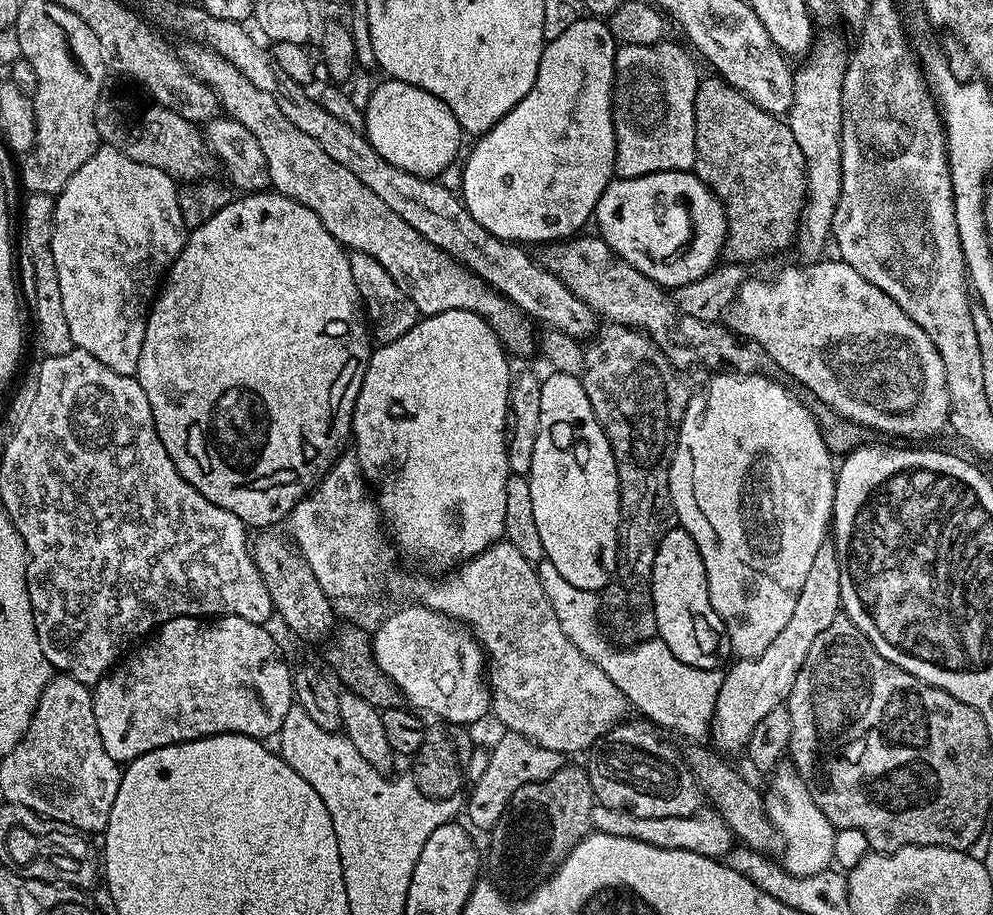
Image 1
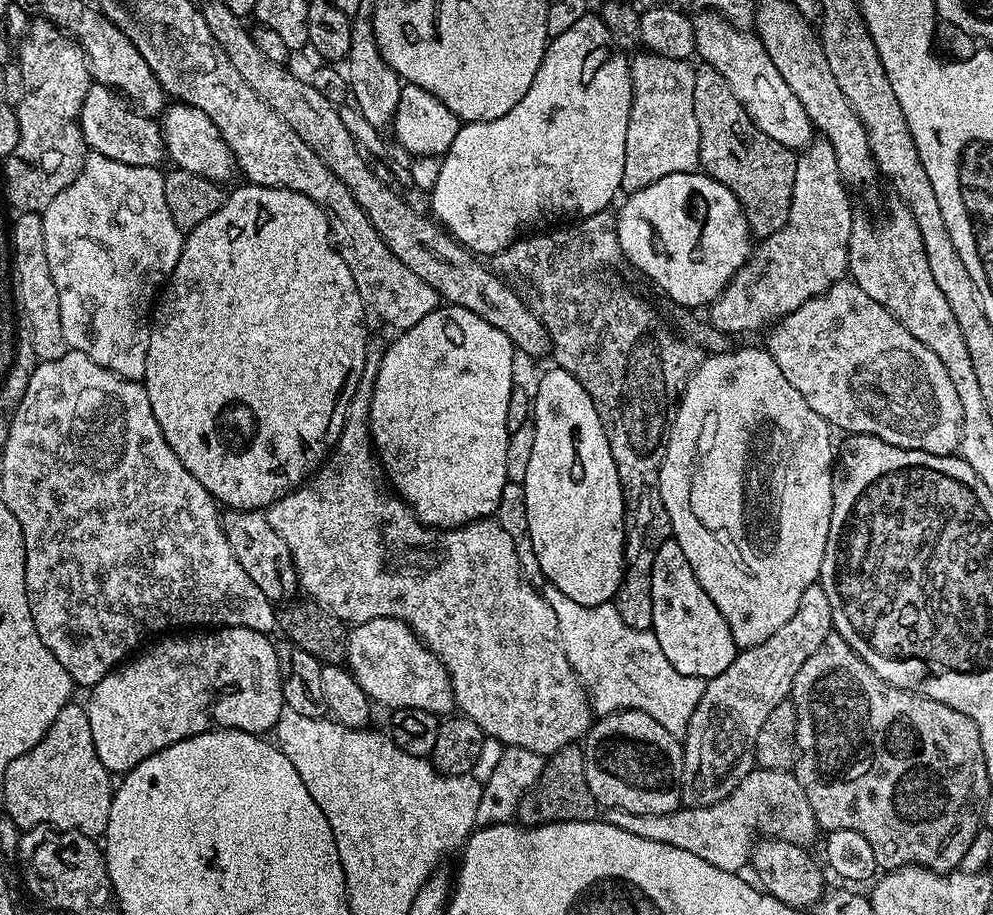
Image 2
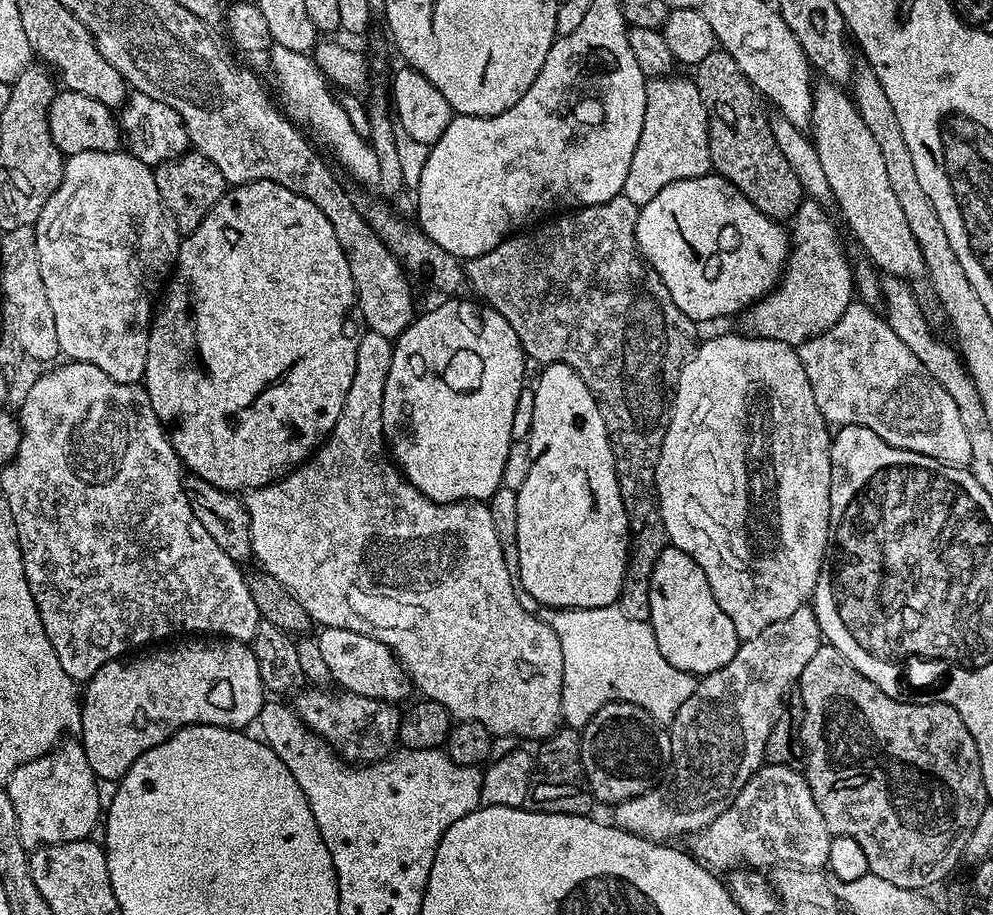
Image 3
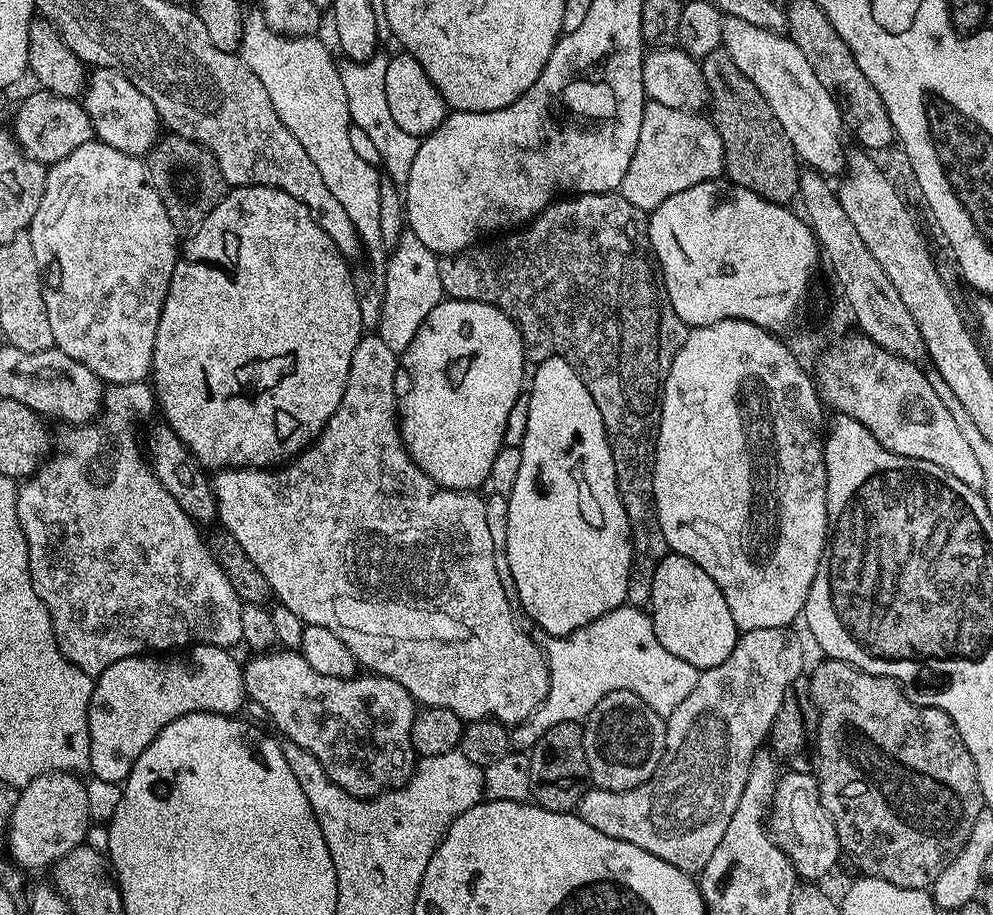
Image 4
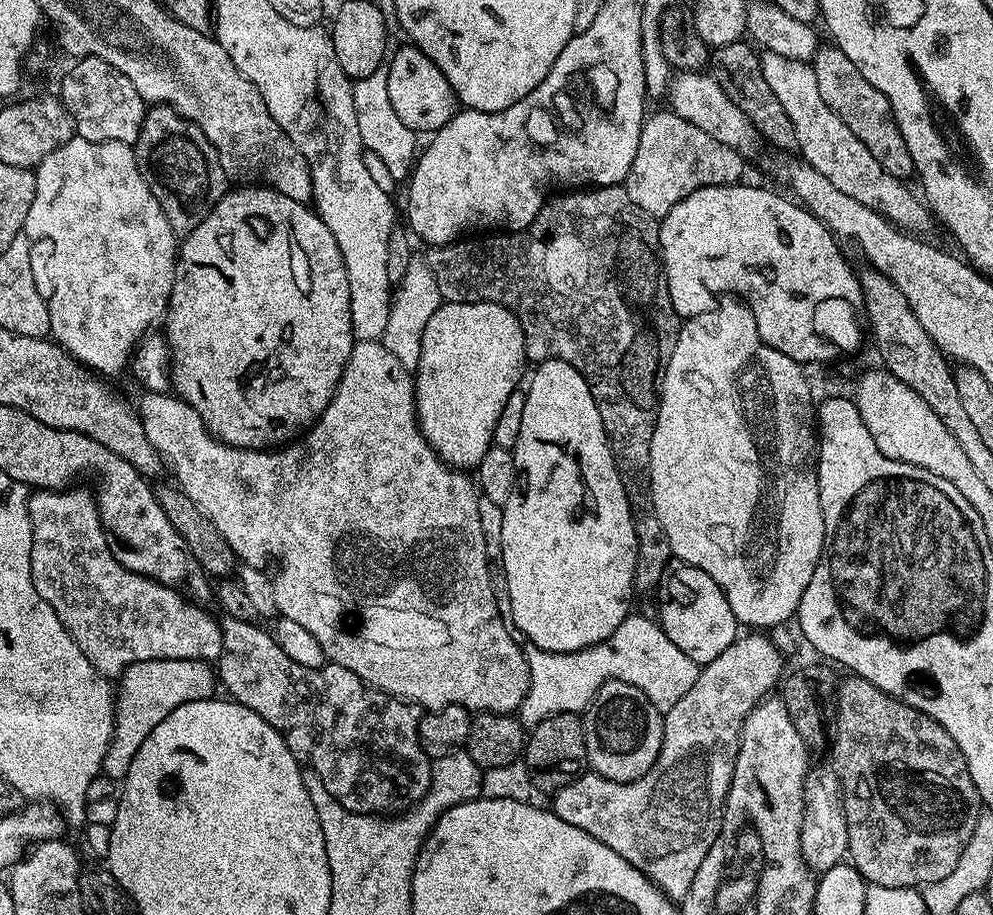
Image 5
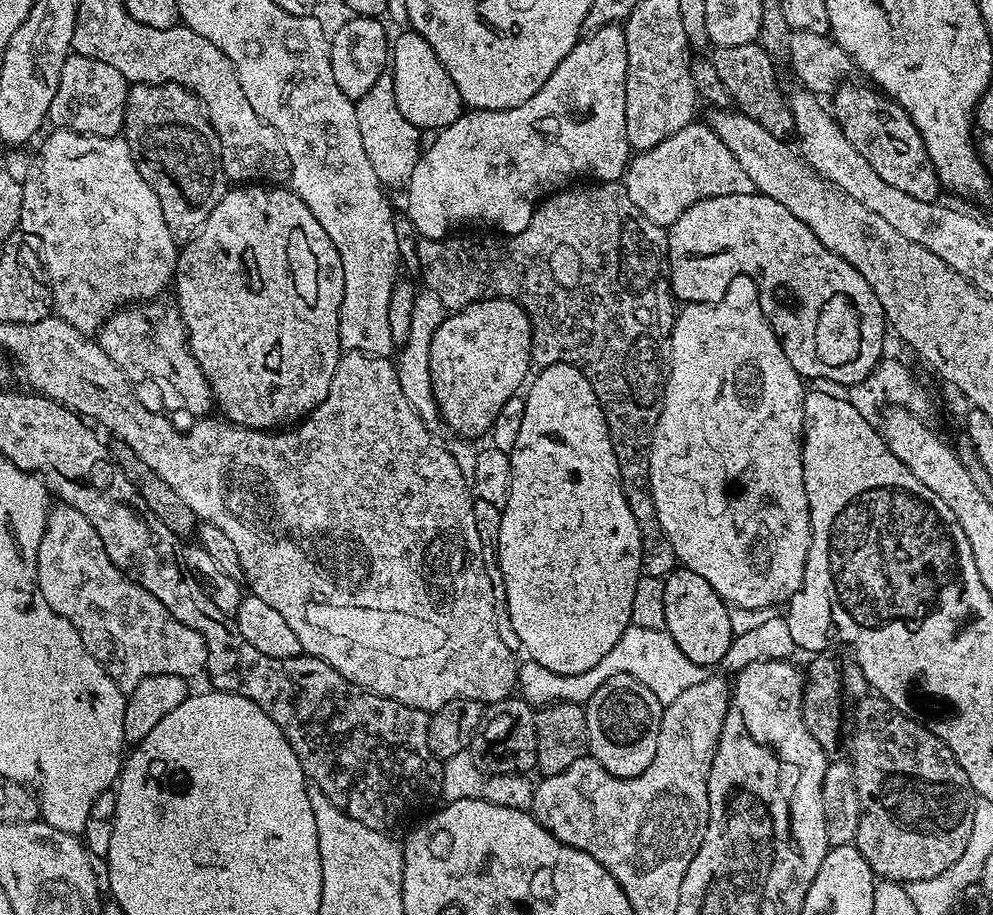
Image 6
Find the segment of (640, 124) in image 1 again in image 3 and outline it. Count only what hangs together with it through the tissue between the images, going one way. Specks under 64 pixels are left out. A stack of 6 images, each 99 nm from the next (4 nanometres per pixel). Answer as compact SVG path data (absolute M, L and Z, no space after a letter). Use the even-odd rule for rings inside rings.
M676 75L658 76L646 83L646 118L642 118L642 134L638 134L638 146L634 158L630 158L630 174L626 174L622 193L638 206L650 202L670 182L693 180L713 171L702 94L698 94L695 79Z

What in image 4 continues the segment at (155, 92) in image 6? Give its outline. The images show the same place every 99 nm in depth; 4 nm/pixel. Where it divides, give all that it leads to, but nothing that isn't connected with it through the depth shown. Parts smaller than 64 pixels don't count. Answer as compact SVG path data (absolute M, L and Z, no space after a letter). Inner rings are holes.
M168 134L157 140L156 147L146 157L146 167L148 179L152 181L158 198L162 198L170 222L180 234L199 228L226 191L224 175L220 173L216 159L201 144L195 144L184 136Z

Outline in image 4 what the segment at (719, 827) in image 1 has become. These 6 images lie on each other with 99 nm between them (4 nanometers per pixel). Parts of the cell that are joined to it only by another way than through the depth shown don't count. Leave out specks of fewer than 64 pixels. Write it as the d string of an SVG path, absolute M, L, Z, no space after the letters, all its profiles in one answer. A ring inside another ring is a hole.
M788 770L781 775L770 809L770 831L772 839L790 858L797 873L808 879L805 881L820 882L816 880L822 879L842 857L836 827L822 804L820 781L812 772Z

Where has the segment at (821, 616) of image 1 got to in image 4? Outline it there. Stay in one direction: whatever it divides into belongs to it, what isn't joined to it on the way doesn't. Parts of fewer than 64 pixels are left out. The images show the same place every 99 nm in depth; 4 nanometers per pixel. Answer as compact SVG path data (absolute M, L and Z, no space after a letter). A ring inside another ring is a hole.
M763 628L750 630L737 639L734 650L726 662L701 671L698 686L666 717L665 752L658 762L658 770L646 782L625 792L612 792L606 788L589 787L578 805L578 815L594 830L622 842L630 842L689 874L703 872L710 854L718 850L726 826L734 810L738 810L738 798L746 786L746 778L752 769L760 748L769 739L772 723L782 706L782 698L793 687L804 668L804 644L800 636L787 628Z

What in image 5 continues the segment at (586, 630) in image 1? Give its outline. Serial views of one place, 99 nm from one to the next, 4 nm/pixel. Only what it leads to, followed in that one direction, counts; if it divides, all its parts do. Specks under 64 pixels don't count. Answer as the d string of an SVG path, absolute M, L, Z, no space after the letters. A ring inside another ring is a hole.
M629 614L625 620L600 645L595 644L577 652L547 652L535 646L524 648L530 670L530 686L526 698L518 709L518 719L525 729L536 728L548 716L560 712L583 713L591 704L598 690L608 680L630 682L638 686L661 714L668 711L694 686L701 665L695 664L670 638L666 638L663 628L648 616ZM600 651L608 652L600 660Z

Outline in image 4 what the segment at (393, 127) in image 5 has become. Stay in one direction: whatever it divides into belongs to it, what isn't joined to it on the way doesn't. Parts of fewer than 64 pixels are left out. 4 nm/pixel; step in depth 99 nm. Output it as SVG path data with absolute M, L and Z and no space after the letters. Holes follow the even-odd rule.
M383 54L371 56L368 60L348 60L339 65L342 87L346 89L348 99L348 119L357 129L364 131L366 139L372 143L374 151L380 155L384 163L382 172L389 180L393 180L400 189L410 182L410 170L414 167L414 158L420 149L421 137L406 134L402 126L390 114L390 106L386 102L386 66L389 57Z

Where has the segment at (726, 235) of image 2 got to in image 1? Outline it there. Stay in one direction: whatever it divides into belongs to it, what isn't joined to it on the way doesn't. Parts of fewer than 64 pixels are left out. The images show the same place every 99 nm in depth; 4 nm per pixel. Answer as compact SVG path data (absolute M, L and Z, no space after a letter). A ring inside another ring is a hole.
M695 171L655 172L625 180L613 178L602 190L594 213L599 235L630 266L665 290L675 290L700 280L717 267L724 250L724 236L728 233L728 217L715 194L697 178ZM614 196L620 196L620 214L614 208Z

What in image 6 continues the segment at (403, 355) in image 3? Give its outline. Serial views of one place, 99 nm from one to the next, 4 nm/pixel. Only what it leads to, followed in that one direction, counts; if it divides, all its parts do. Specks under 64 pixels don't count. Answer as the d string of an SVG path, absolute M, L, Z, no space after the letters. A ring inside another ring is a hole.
M479 300L477 304L468 304L466 307L453 311L451 314L445 315L442 326L438 326L438 330L434 330L434 342L430 342L430 382L432 383L431 399L436 400L436 404L440 407L440 412L444 415L444 420L457 432L460 436L480 436L483 432L488 432L492 428L492 423L500 416L500 411L508 404L508 399L521 388L529 379L530 357L532 354L532 327L528 321L527 314L522 310L522 306L518 306L512 300Z

